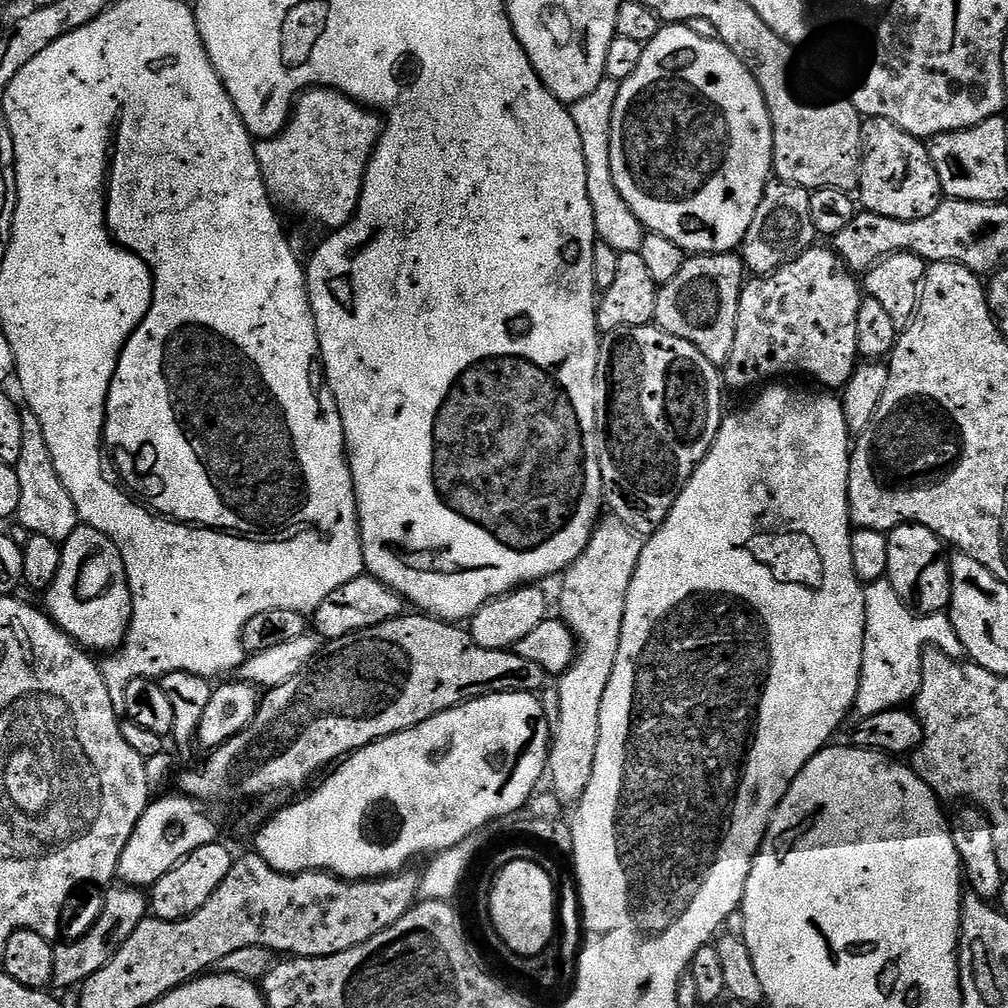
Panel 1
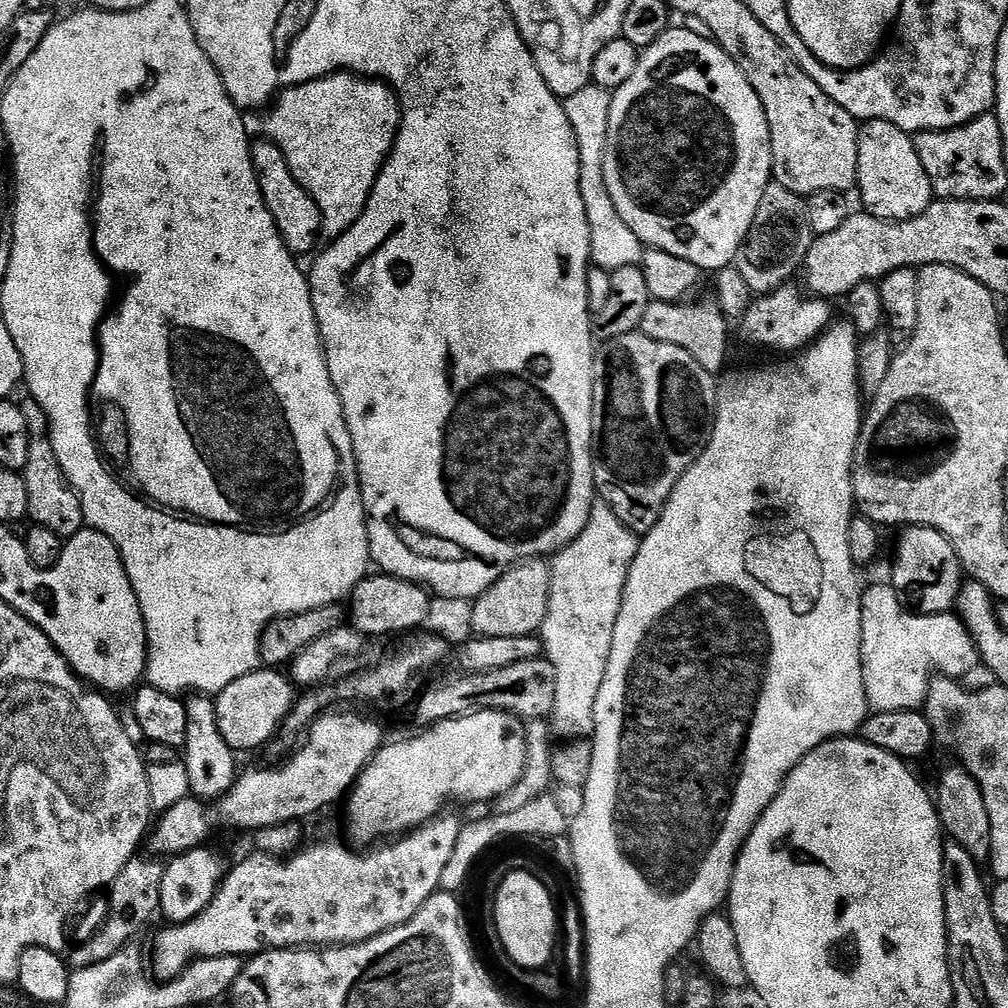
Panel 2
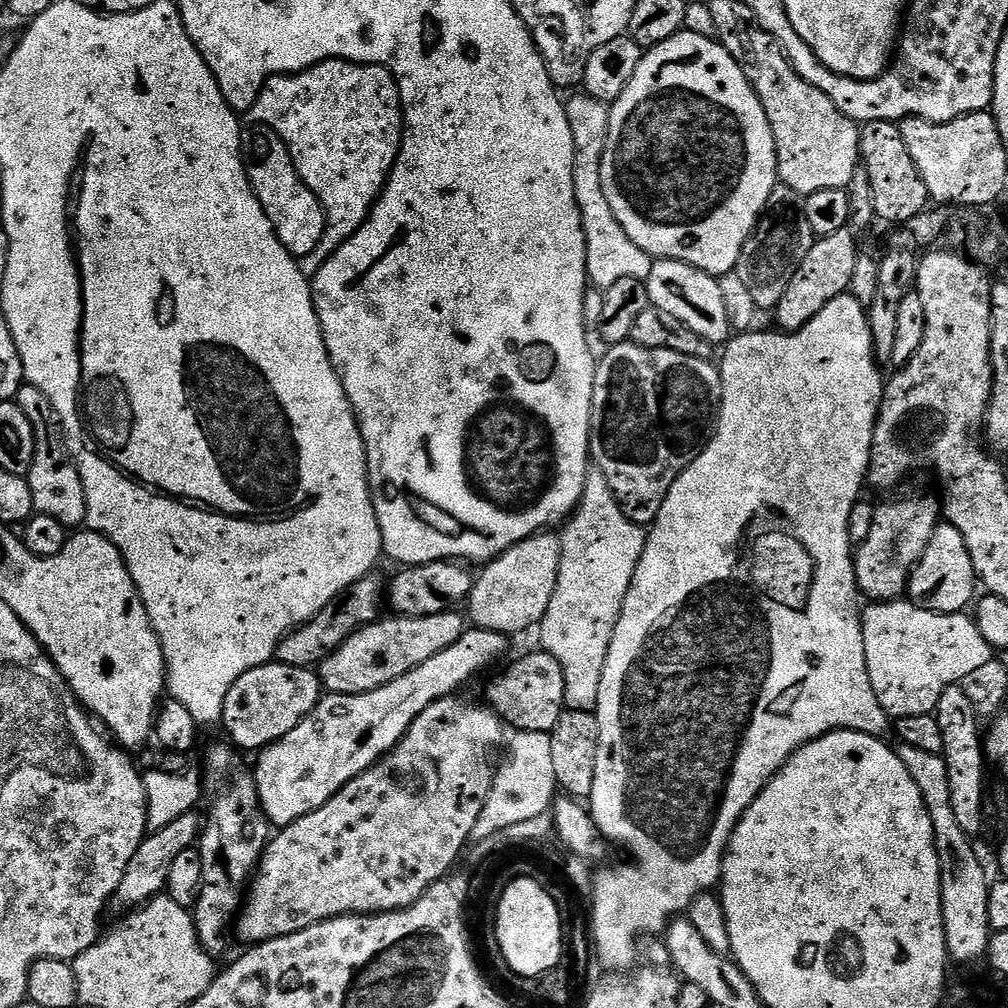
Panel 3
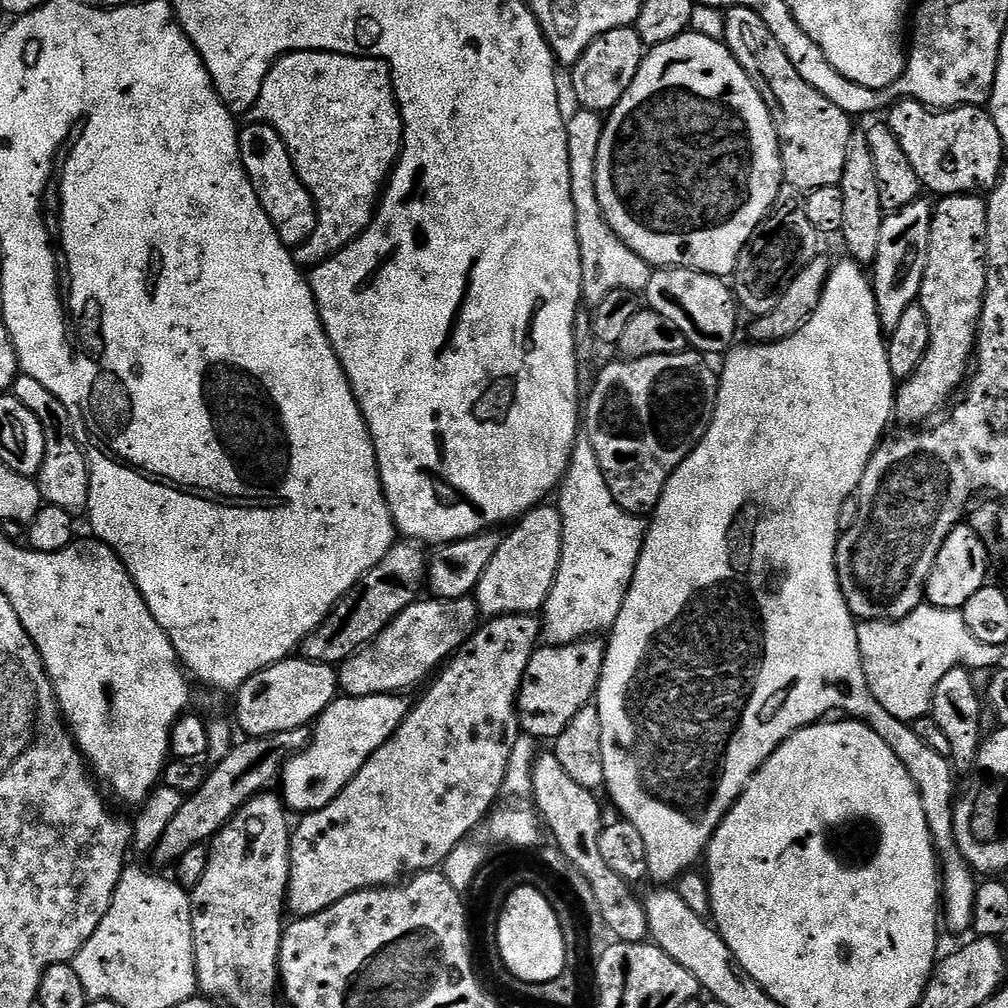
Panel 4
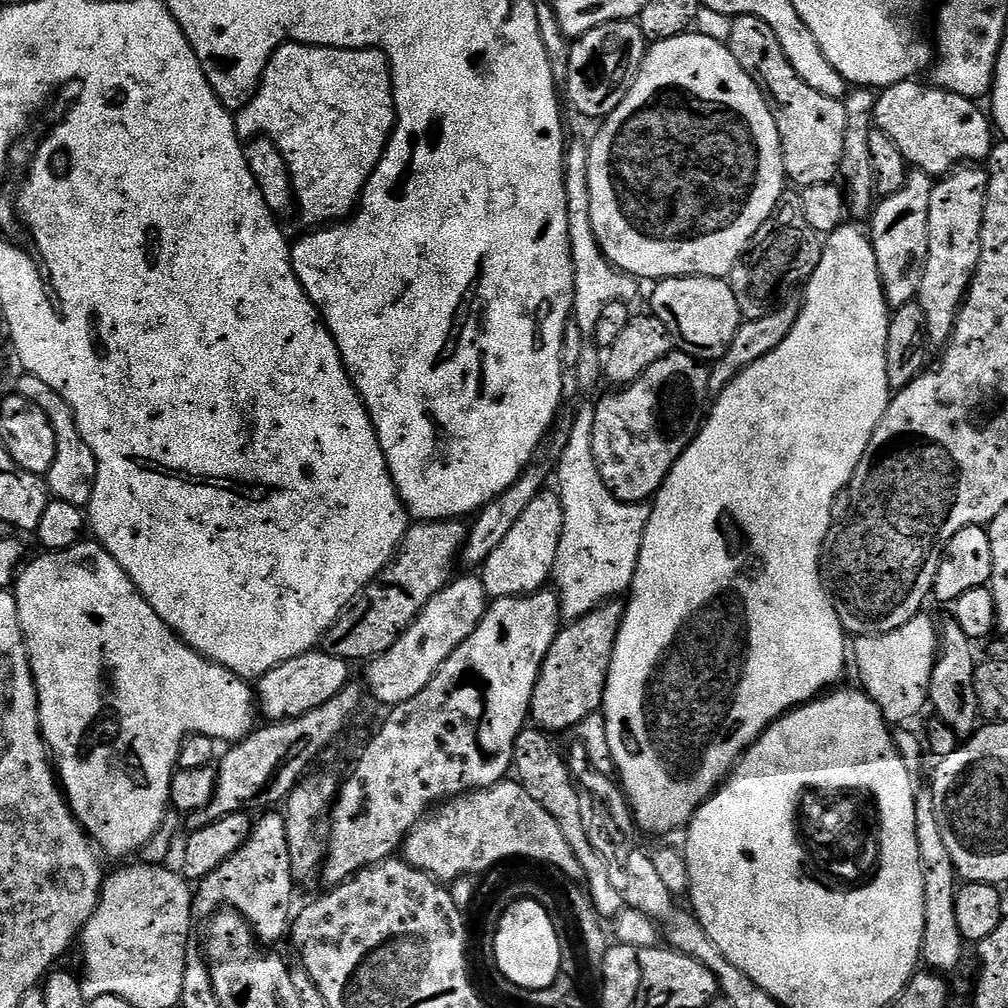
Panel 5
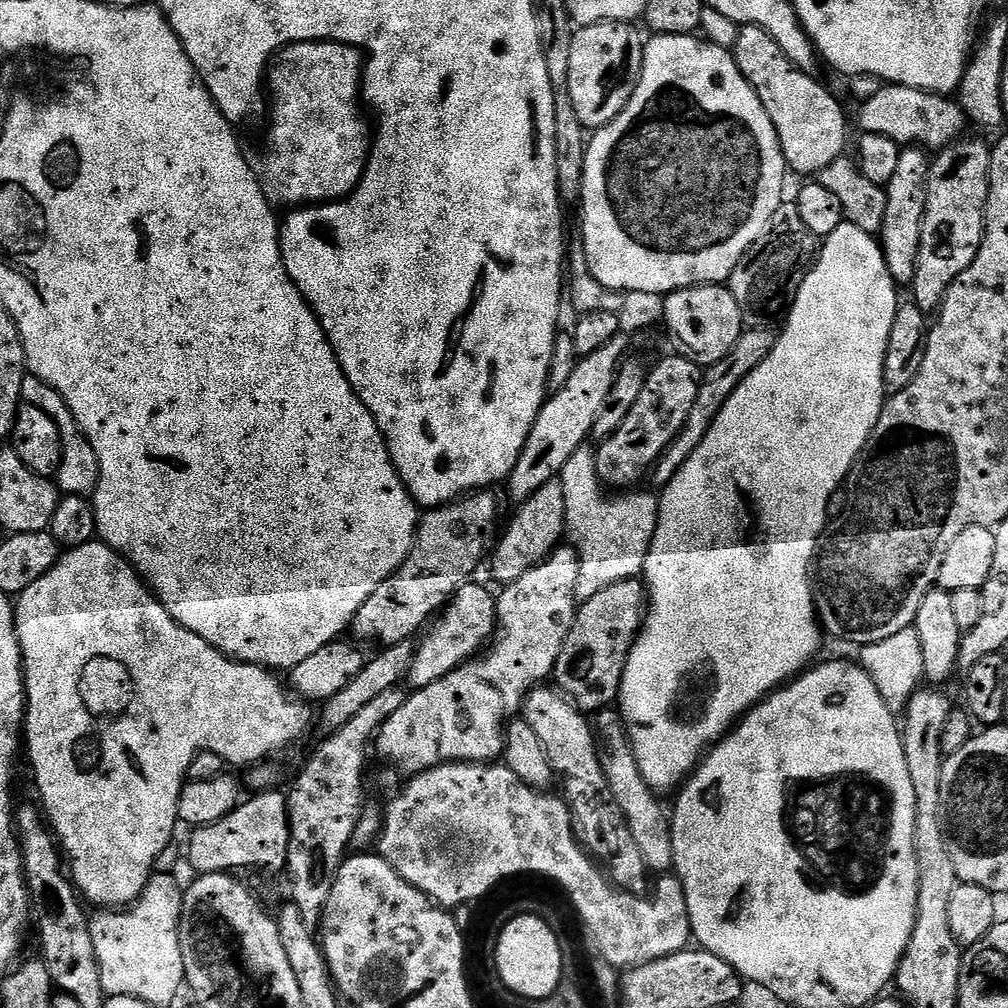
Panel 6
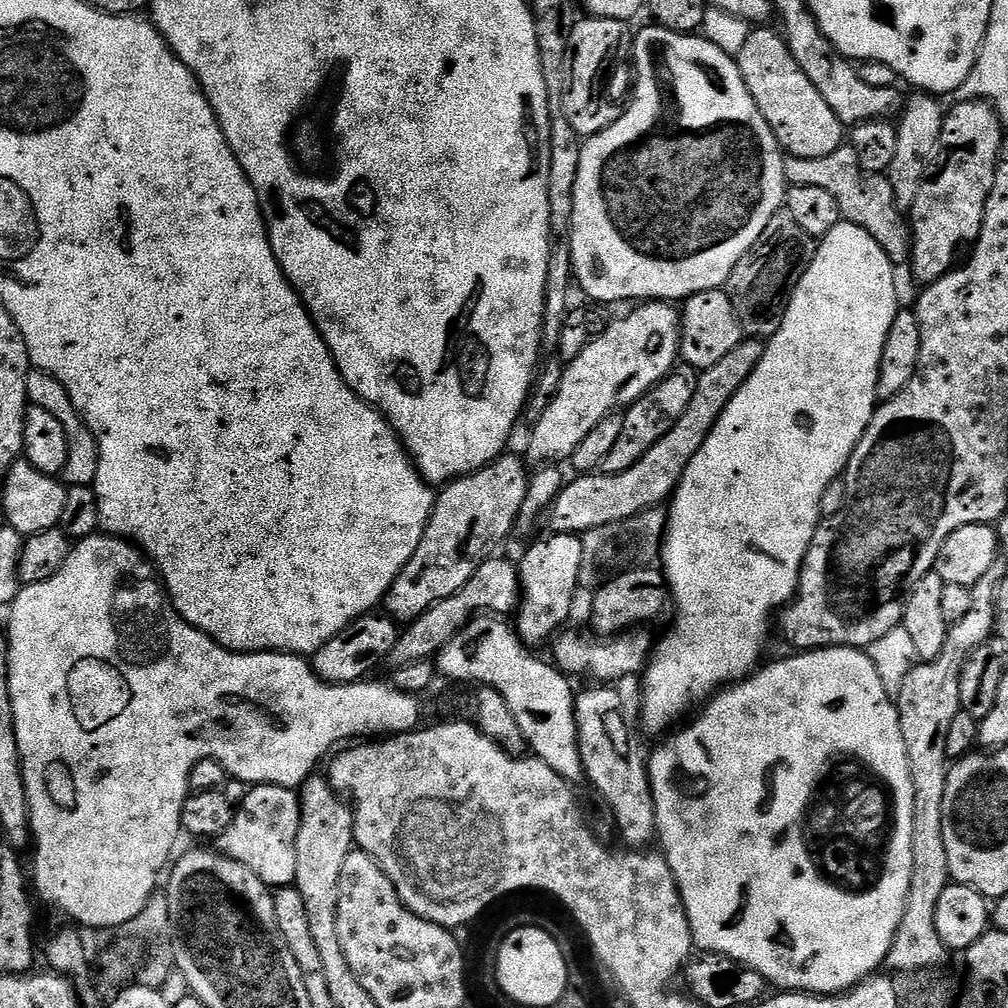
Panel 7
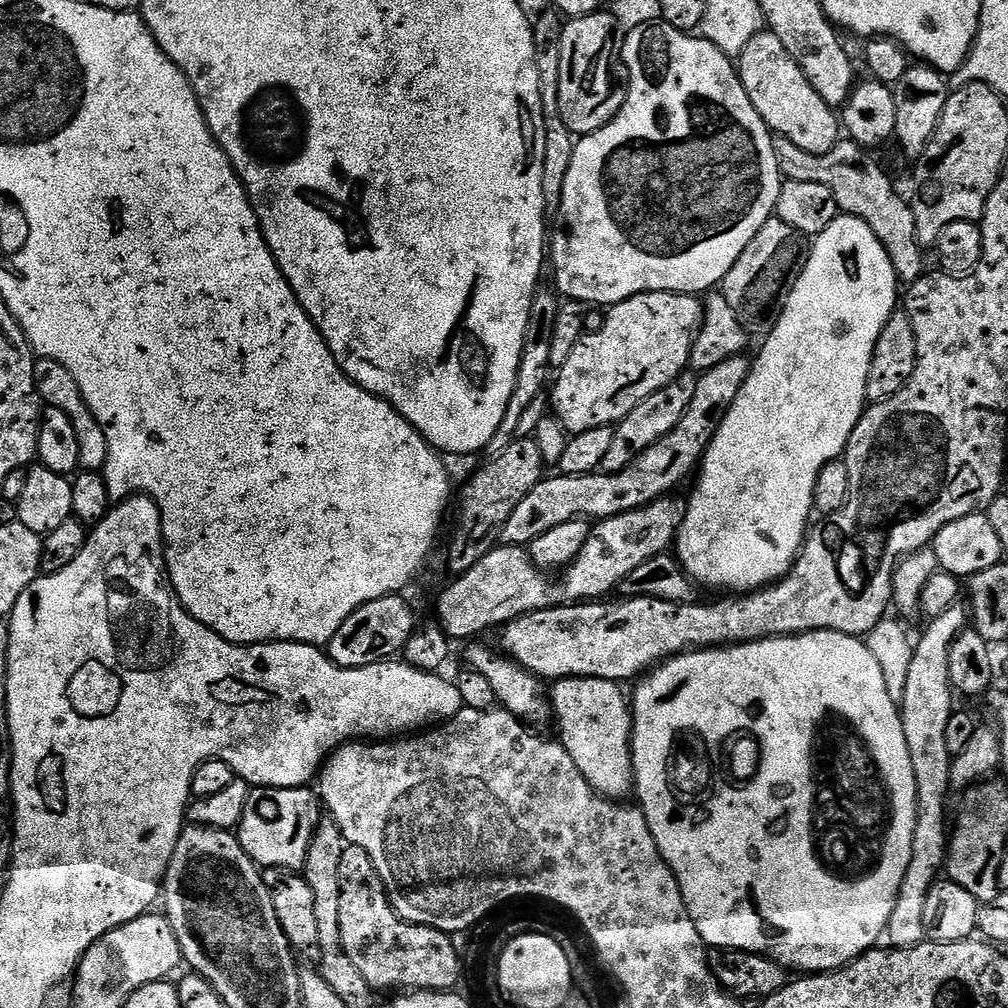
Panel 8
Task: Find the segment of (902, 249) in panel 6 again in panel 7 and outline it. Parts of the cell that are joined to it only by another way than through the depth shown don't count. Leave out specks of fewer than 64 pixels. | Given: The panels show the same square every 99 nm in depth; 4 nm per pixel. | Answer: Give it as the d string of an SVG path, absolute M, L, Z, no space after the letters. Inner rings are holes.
M916 90L911 94L913 96L909 100L907 97L903 101L902 111L898 116L898 146L894 150L894 162L890 162L886 173L894 190L894 198L904 210L911 209L914 198L918 198L918 190L924 185L930 169L937 163L940 155L940 135L946 115L945 105L940 105L943 103L932 93Z

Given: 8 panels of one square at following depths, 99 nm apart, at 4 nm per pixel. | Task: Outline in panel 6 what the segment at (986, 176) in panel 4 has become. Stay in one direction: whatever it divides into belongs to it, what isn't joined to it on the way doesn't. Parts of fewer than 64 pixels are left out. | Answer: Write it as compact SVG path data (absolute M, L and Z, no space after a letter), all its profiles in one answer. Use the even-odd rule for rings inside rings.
M888 84L860 108L861 133L882 134L901 146L919 146L925 150L943 150L965 135L966 117L955 99L938 92L923 92L910 86Z

